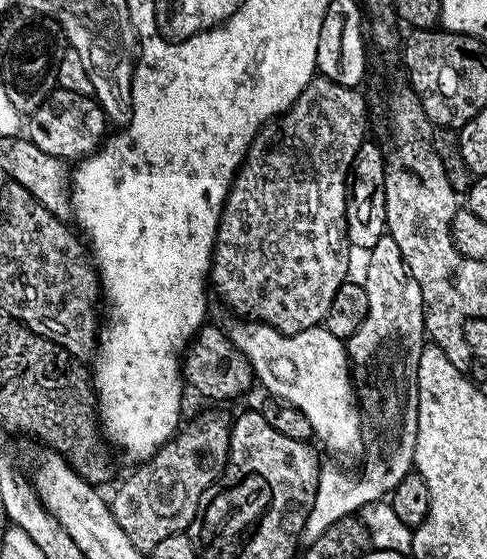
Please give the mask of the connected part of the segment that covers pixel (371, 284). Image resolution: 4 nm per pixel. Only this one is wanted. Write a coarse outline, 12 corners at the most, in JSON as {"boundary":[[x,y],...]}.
{"boundary":[[389,236],[346,340],[364,470],[321,465],[305,543],[414,470],[422,290]]}

